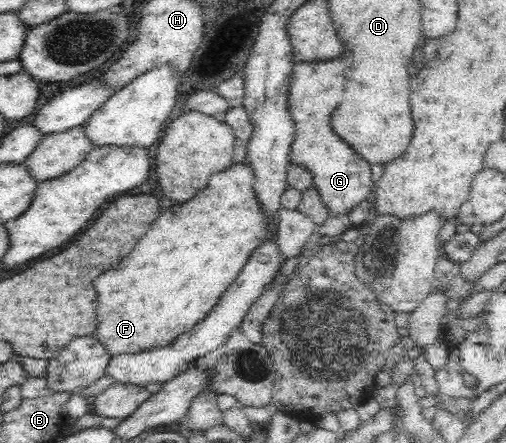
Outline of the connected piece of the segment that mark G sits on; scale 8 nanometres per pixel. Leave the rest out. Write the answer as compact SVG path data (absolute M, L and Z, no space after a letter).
M345 52L343 56L323 61L301 61L293 66L293 80L289 88L289 111L293 115L296 125L295 141L291 147L290 162L303 164L311 170L314 180L313 184L321 194L323 203L329 208L330 215L333 217L347 217L351 215L355 208L358 208L371 192L374 191L375 182L372 179L372 165L364 160L347 142L343 142L339 136L333 134L331 128L331 116L339 106L341 98L339 94L343 92L341 82L351 76L351 64L353 56L351 52Z

